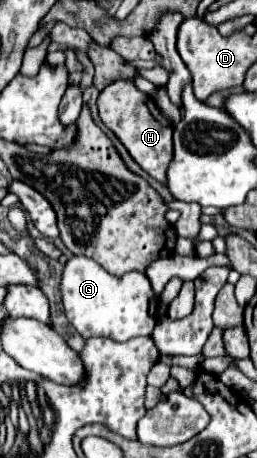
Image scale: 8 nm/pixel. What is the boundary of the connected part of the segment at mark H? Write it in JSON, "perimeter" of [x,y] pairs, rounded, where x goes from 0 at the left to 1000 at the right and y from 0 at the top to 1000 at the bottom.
{"perimeter":[[[451,175],[389,201],[381,245],[397,266],[467,301],[553,371],[646,402],[646,367],[661,362],[661,341],[677,336],[669,271],[630,253],[607,223],[576,205],[545,201],[514,175]]]}

